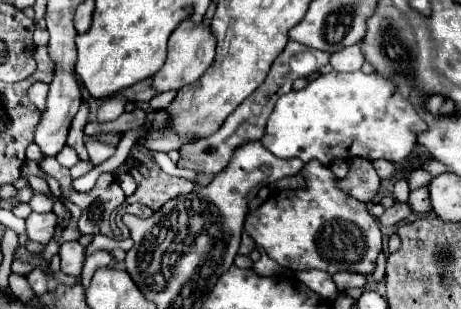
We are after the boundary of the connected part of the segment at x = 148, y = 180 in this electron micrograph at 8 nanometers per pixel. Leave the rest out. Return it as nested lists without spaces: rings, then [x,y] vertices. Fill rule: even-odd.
[[[137,155],[137,159],[141,161],[141,167],[137,167],[137,173],[133,173],[137,181],[137,191],[127,197],[127,203],[143,203],[157,211],[169,199],[193,192],[195,185],[191,181],[169,177],[157,167],[155,161],[151,161],[149,155]]]

